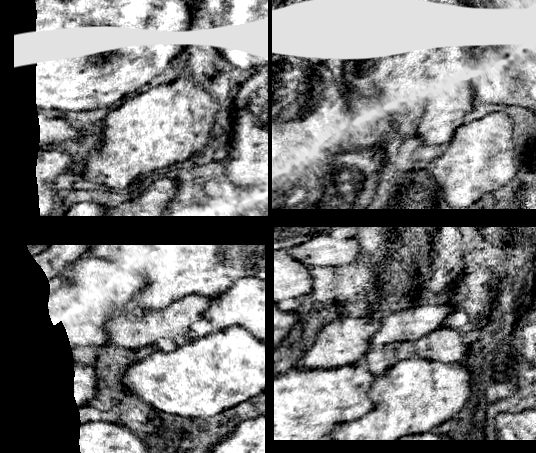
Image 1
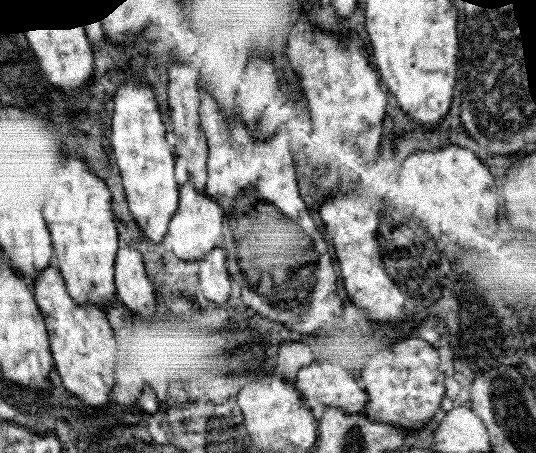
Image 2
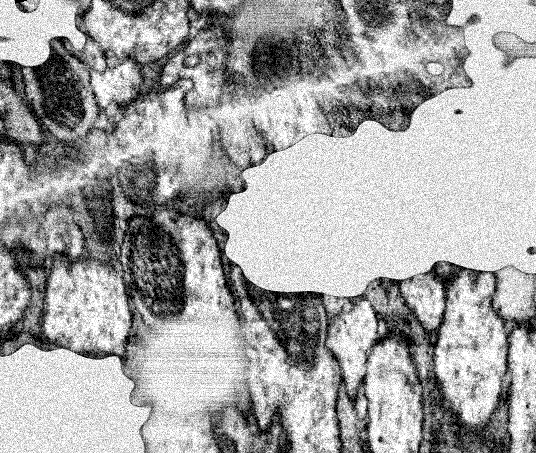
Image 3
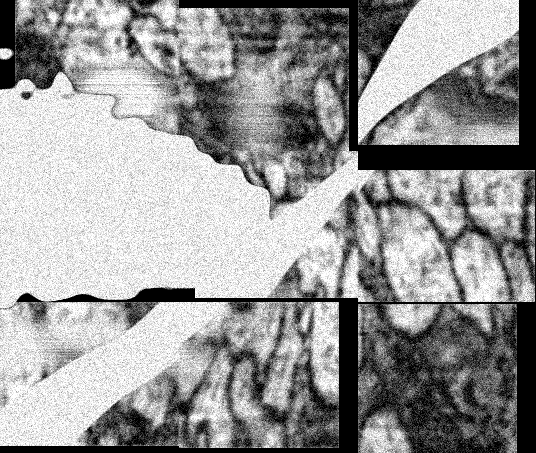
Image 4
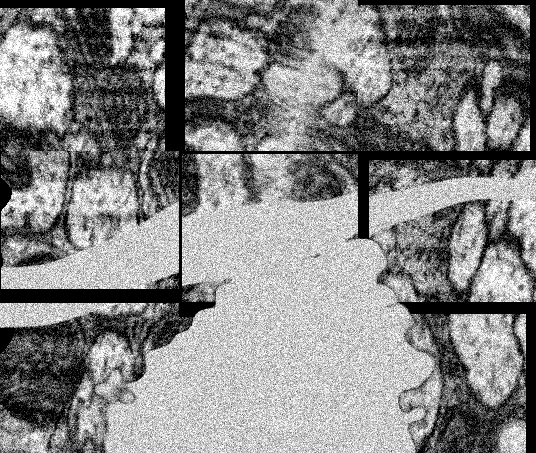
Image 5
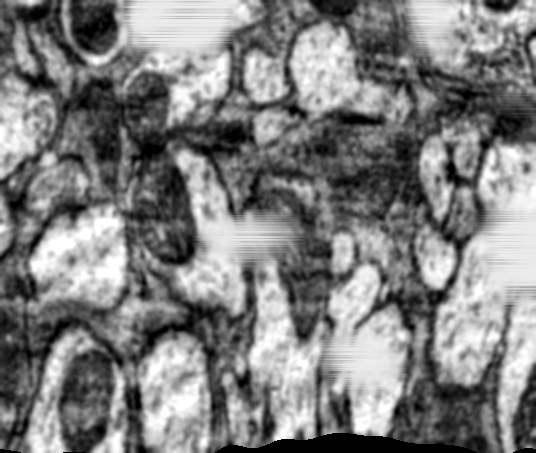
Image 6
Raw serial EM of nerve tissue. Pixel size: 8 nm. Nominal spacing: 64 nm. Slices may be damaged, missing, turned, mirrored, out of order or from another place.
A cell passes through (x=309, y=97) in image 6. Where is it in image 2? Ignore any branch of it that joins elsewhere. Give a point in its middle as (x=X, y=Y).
(x=272, y=414)

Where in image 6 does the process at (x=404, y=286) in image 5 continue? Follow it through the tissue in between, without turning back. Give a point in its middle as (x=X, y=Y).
(x=353, y=299)

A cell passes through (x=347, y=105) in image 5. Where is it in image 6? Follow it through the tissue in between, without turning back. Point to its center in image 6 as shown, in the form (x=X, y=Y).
(x=270, y=124)

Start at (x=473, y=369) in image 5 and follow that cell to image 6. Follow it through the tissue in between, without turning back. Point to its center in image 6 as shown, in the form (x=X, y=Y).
(x=471, y=314)

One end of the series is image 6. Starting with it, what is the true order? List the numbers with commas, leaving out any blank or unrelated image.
6, 3, 1, 2, 4, 5

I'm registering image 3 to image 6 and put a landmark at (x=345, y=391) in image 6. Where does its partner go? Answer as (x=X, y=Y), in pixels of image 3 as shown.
(x=364, y=444)

